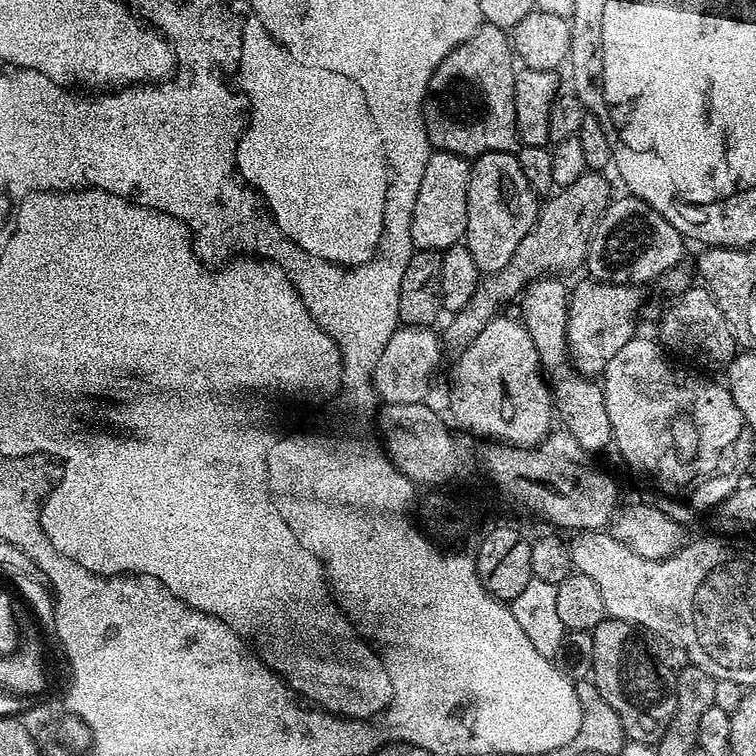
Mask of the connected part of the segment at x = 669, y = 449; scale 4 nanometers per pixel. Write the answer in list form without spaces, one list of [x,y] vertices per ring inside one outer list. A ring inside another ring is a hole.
[[[633,338],[610,359],[602,373],[604,405],[606,414],[610,414],[614,448],[624,455],[625,462],[646,479],[653,480],[662,491],[676,492],[712,475],[722,452],[740,440],[740,431],[743,433],[746,425],[723,383],[715,384],[712,380],[691,376],[684,368],[675,368],[667,360],[665,349],[652,340]]]

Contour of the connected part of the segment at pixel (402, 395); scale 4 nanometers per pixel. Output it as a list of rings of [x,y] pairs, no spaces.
[[[400,326],[392,334],[382,355],[376,362],[372,375],[372,385],[377,397],[393,404],[402,406],[406,404],[423,403],[430,390],[430,380],[440,362],[442,354],[442,342],[439,335],[432,332],[431,327]]]

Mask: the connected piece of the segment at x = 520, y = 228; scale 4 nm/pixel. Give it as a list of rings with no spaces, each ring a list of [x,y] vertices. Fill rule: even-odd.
[[[487,152],[475,157],[471,165],[464,240],[474,262],[478,262],[480,273],[487,274],[502,270],[502,266],[514,258],[514,250],[518,250],[522,238],[526,238],[534,226],[541,201],[530,182],[526,182],[526,174],[522,174],[515,154]]]

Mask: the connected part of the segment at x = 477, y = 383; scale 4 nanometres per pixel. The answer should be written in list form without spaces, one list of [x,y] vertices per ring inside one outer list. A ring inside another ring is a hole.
[[[501,314],[490,321],[486,330],[482,330],[482,334],[478,334],[478,338],[474,338],[474,342],[467,344],[464,351],[455,357],[456,365],[452,368],[452,412],[462,427],[480,436],[489,436],[489,441],[510,444],[514,448],[533,448],[553,431],[554,397],[549,385],[544,385],[540,377],[542,365],[530,334],[519,319],[507,320],[506,316]]]

